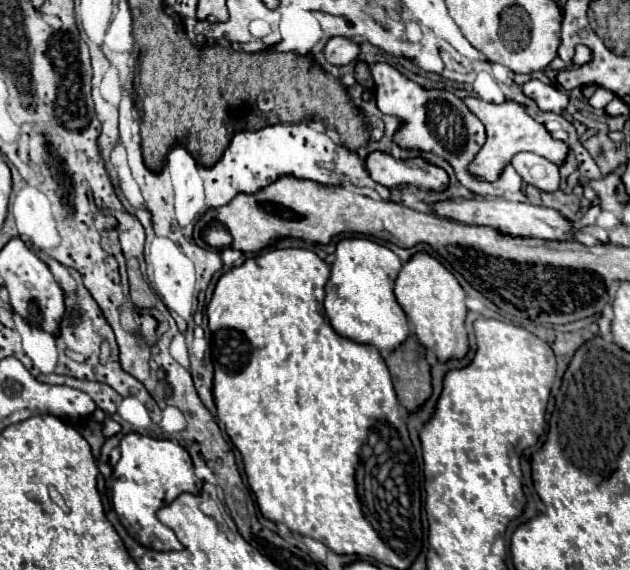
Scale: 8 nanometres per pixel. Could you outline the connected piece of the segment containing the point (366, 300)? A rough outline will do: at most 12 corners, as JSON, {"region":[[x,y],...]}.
{"region":[[343,239],[325,285],[337,335],[393,351],[409,323],[393,295],[403,265]]}

